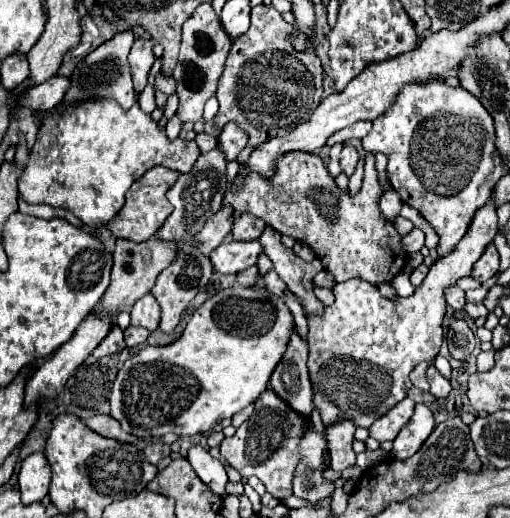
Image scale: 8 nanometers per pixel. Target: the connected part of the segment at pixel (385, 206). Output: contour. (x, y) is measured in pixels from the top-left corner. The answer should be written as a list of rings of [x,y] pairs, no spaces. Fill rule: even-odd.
[[[387,190],[387,192],[383,192],[383,196],[381,196],[381,200],[379,200],[379,210],[383,212],[383,216],[385,216],[387,220],[395,220],[395,218],[399,216],[401,204],[403,204],[403,202],[399,200],[397,192],[395,192],[395,190]]]

